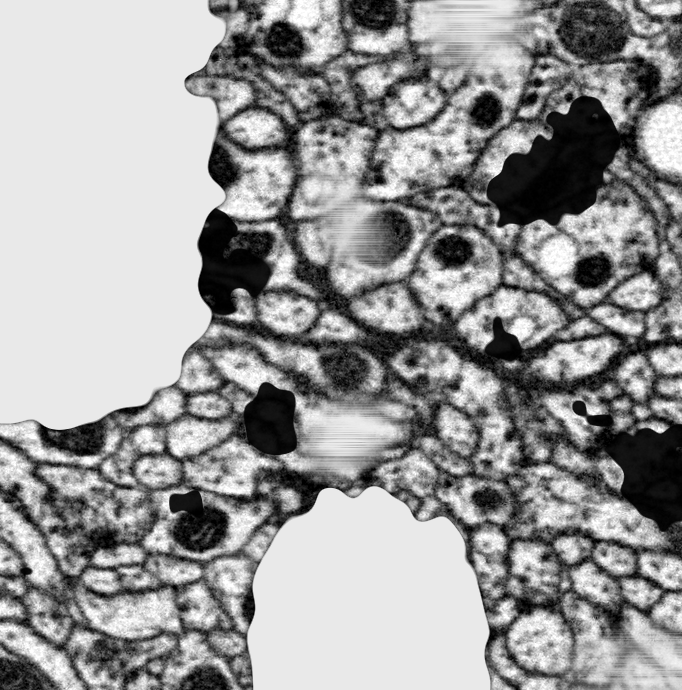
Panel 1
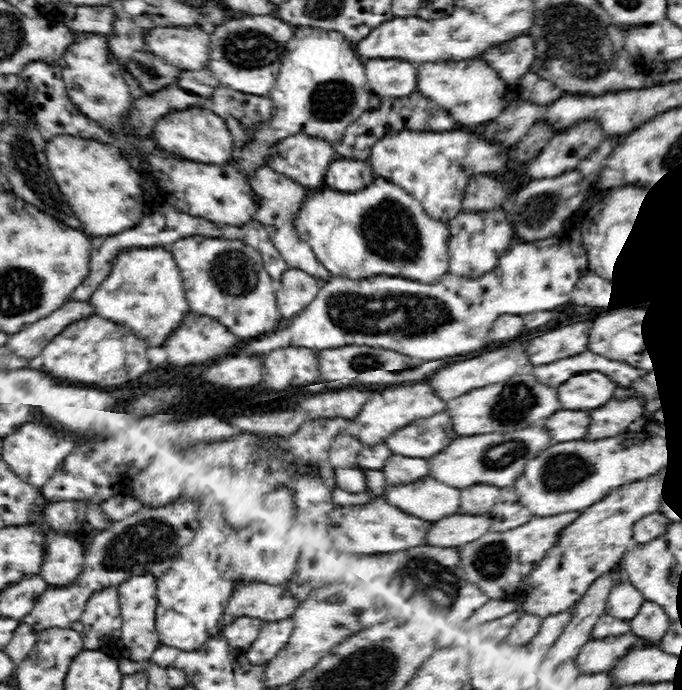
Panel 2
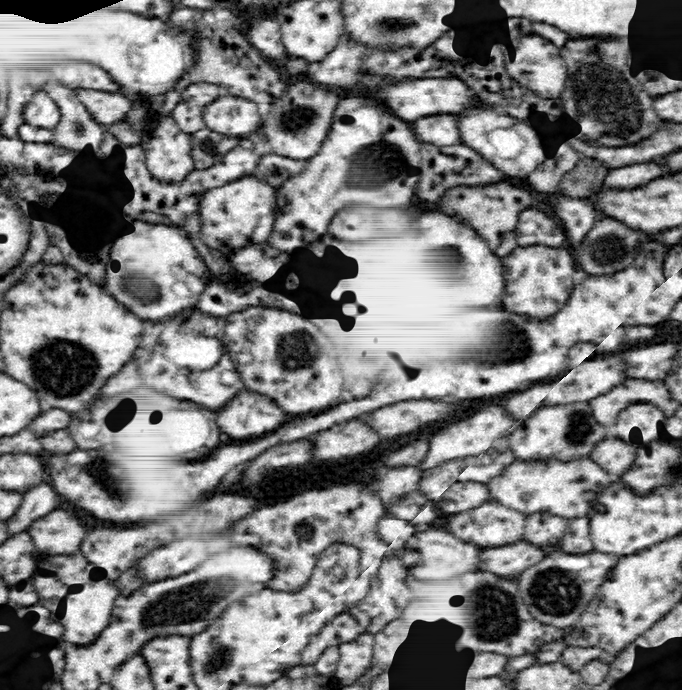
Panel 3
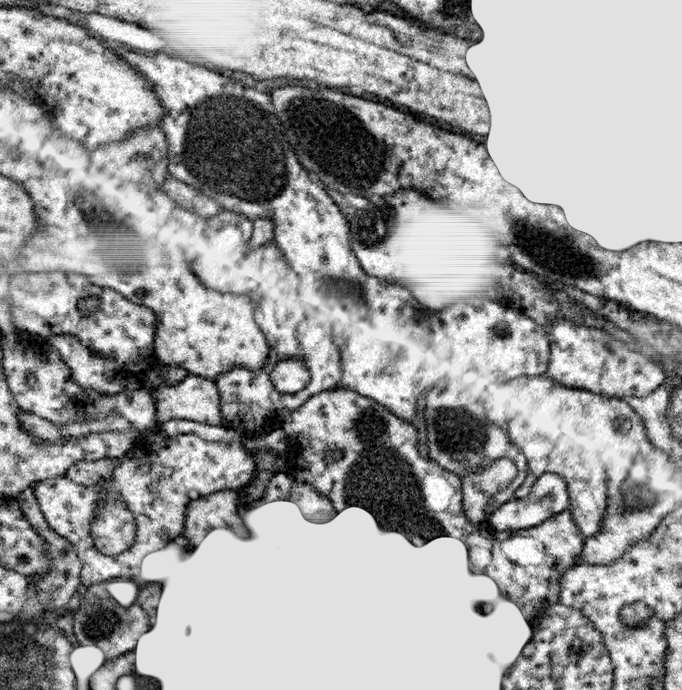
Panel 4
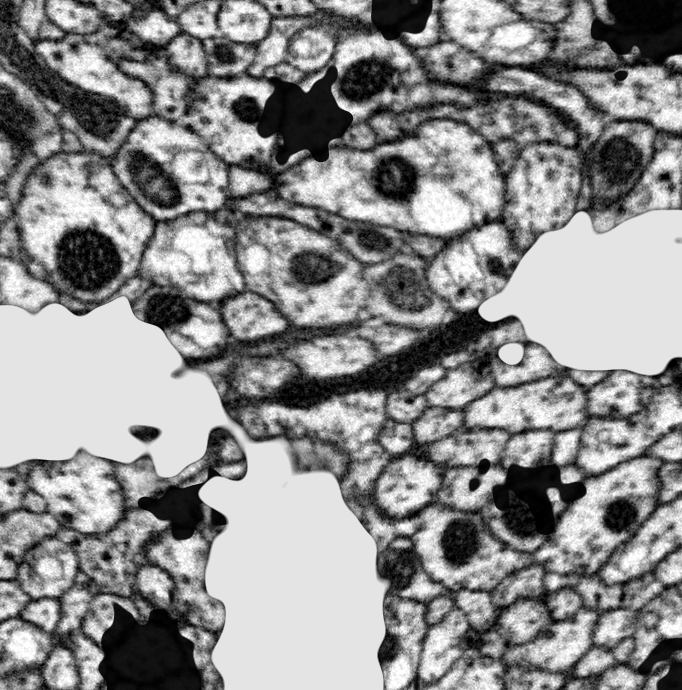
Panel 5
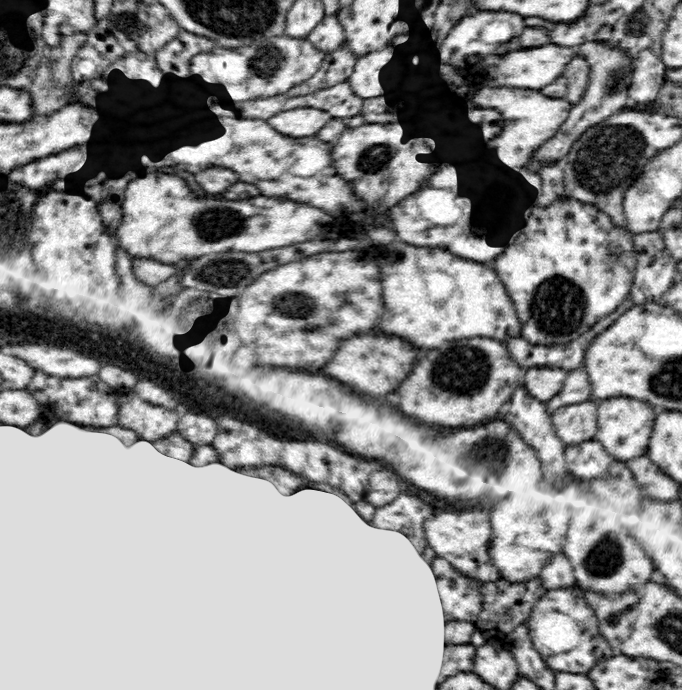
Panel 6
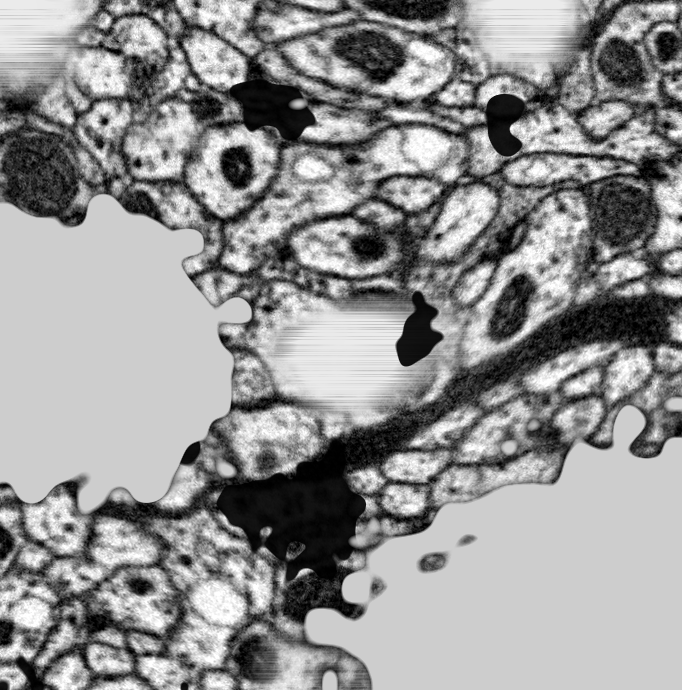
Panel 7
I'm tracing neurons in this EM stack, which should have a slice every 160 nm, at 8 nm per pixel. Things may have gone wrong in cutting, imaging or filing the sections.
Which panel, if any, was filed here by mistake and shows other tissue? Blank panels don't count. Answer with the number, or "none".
4

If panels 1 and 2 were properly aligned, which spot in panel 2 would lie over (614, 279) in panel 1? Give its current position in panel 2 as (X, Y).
(0, 303)

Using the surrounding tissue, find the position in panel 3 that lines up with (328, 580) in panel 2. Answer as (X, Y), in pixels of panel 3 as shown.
(396, 602)

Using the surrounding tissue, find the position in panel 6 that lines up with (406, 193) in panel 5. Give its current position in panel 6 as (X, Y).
(193, 232)

